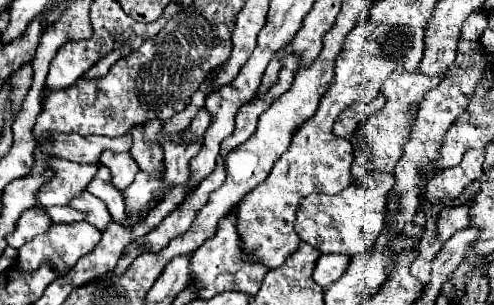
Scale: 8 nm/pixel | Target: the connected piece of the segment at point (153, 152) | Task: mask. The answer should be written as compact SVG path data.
M132 127L132 157L138 163L138 167L142 171L146 171L152 177L158 177L158 171L162 171L162 147L154 147L154 143L146 143L146 139L142 139L142 131L138 131L138 127Z

